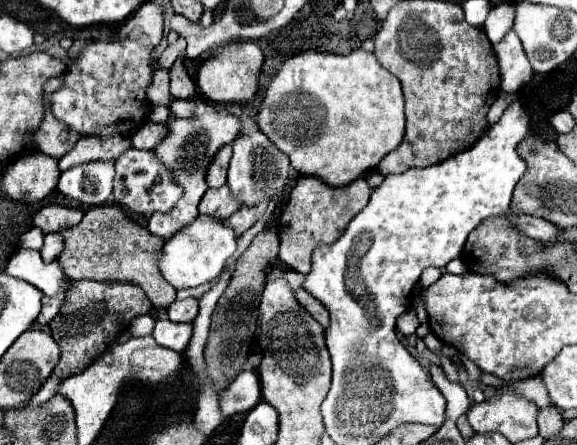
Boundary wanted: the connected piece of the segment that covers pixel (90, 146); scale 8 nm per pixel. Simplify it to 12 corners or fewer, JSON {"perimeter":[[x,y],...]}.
{"perimeter":[[83,136],[59,170],[89,160],[115,160],[129,146],[125,136]]}

